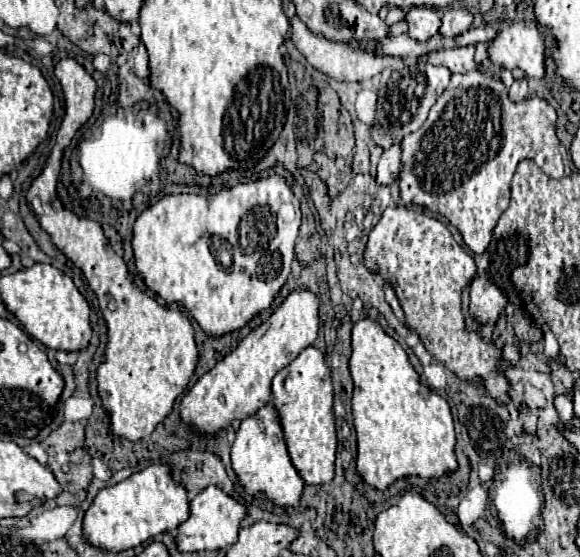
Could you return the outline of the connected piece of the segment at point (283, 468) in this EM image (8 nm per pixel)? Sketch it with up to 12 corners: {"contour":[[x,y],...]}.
{"contour":[[272,404],[240,424],[232,468],[248,494],[298,506],[304,480]]}

